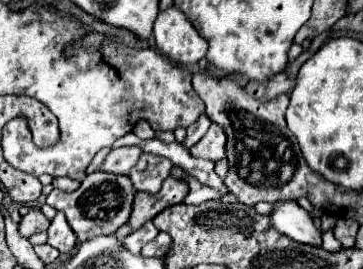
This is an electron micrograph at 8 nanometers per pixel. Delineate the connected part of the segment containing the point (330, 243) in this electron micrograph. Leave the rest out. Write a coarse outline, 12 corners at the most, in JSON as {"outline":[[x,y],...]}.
{"outline":[[332,230],[322,233],[322,248],[329,252],[342,249]]}

